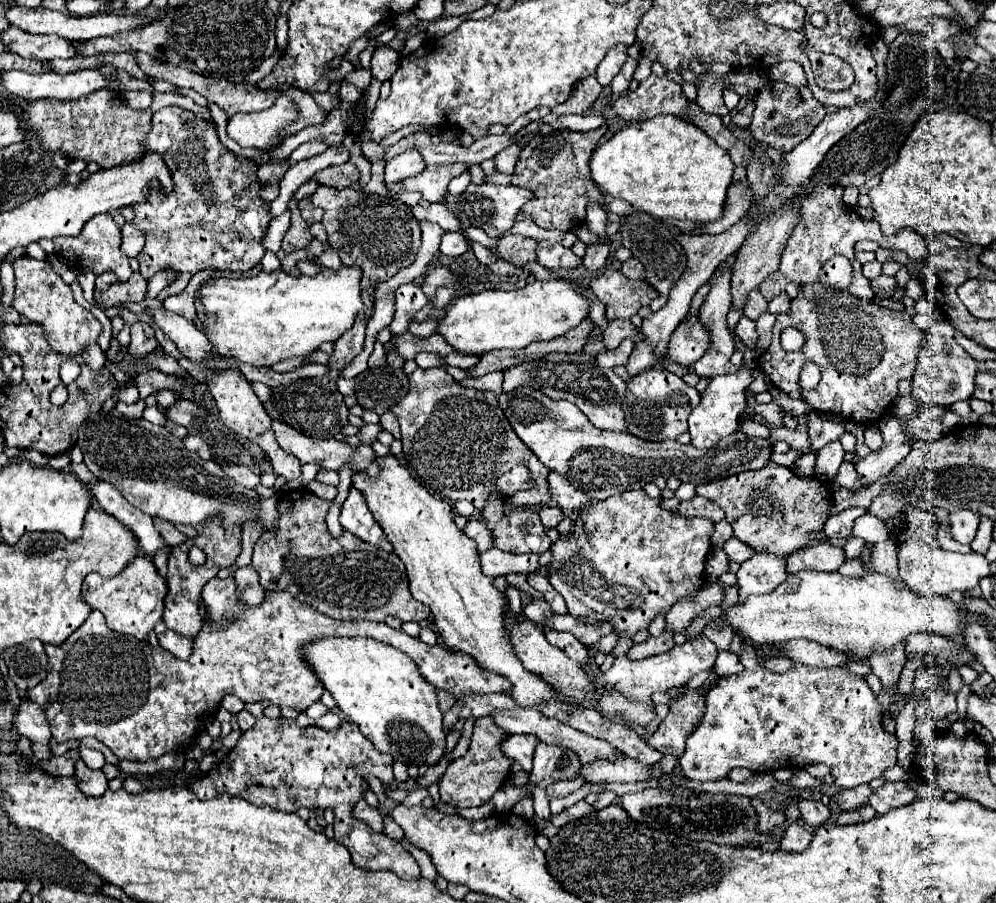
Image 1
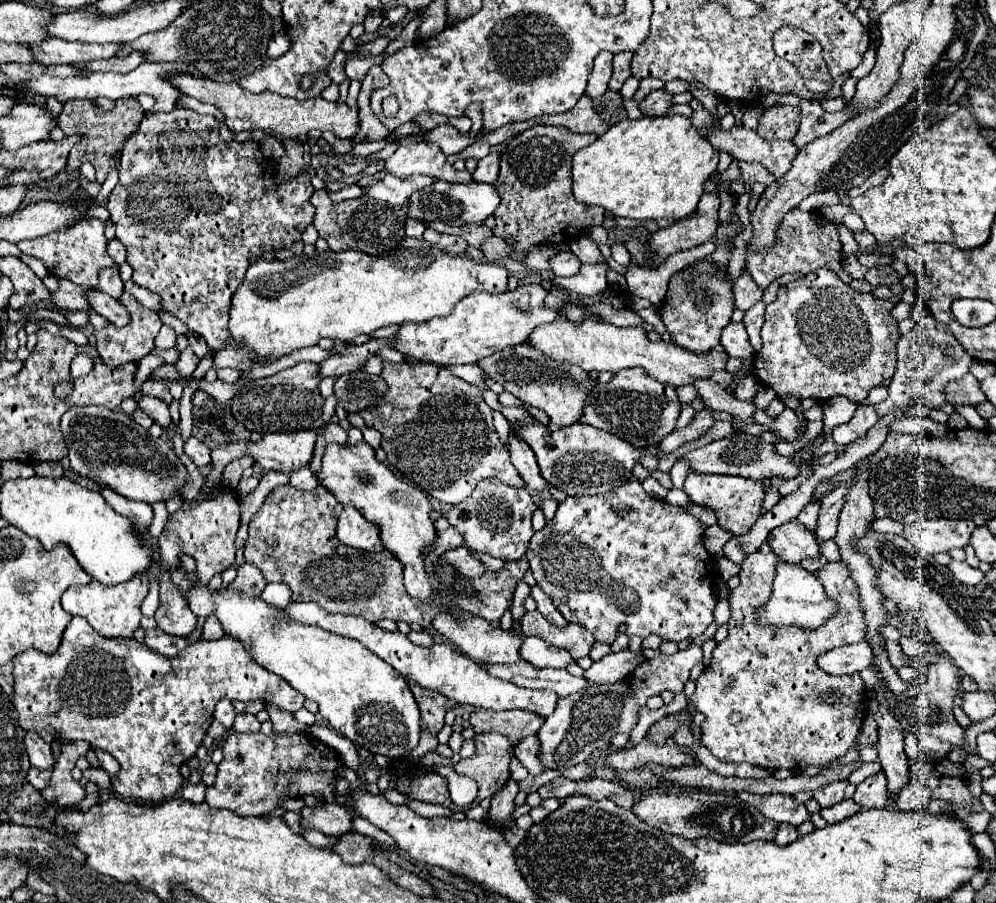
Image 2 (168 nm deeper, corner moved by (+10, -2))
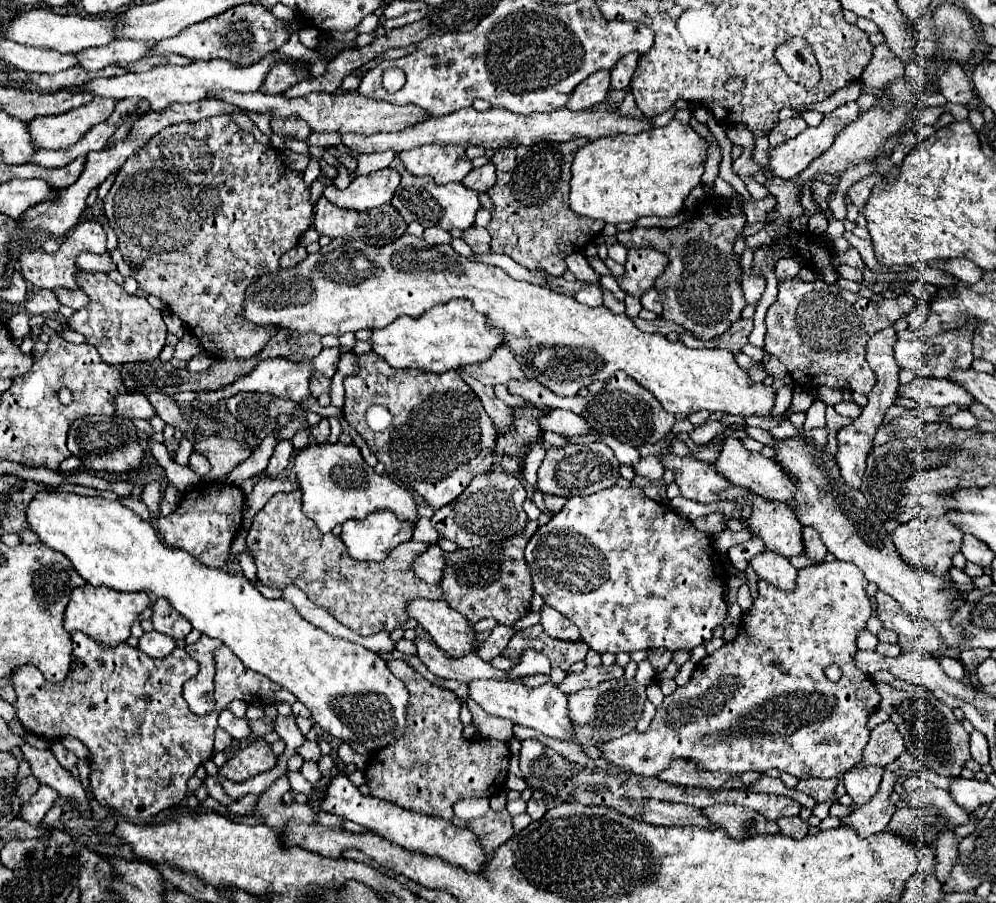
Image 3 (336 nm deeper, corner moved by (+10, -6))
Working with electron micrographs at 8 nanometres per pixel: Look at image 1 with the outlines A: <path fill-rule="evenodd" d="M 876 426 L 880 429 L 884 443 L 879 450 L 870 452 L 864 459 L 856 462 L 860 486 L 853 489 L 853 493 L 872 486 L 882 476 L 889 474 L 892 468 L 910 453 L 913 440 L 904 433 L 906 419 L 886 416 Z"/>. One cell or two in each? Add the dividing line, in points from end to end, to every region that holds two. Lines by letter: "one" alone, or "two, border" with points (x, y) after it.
A: one

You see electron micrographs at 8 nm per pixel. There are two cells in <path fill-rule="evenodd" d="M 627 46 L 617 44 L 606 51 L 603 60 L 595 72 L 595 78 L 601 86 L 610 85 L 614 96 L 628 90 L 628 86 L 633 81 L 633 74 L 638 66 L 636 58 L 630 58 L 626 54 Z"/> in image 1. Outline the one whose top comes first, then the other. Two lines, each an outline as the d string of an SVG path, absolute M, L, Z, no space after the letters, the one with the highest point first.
M617 44L606 51L606 55L601 60L597 72L595 72L595 78L601 86L609 86L616 77L616 74L620 72L624 62L629 58L626 50L627 46Z
M627 58L626 62L624 62L620 72L616 74L614 80L612 80L610 84L610 89L614 96L618 96L621 94L620 92L624 92L624 90L628 90L628 86L633 81L633 74L635 73L636 67L638 66L638 60L636 58Z

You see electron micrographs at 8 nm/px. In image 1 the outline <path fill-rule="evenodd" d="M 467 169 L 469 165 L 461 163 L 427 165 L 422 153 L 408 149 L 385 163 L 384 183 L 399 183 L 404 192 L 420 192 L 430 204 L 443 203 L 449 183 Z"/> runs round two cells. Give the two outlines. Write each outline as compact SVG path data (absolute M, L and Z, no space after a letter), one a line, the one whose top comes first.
M408 149L385 163L385 185L397 184L406 178L418 176L427 168L422 153Z
M461 163L427 165L421 174L406 178L399 184L404 188L404 192L420 192L422 200L430 204L443 203L449 183L467 169L469 165Z

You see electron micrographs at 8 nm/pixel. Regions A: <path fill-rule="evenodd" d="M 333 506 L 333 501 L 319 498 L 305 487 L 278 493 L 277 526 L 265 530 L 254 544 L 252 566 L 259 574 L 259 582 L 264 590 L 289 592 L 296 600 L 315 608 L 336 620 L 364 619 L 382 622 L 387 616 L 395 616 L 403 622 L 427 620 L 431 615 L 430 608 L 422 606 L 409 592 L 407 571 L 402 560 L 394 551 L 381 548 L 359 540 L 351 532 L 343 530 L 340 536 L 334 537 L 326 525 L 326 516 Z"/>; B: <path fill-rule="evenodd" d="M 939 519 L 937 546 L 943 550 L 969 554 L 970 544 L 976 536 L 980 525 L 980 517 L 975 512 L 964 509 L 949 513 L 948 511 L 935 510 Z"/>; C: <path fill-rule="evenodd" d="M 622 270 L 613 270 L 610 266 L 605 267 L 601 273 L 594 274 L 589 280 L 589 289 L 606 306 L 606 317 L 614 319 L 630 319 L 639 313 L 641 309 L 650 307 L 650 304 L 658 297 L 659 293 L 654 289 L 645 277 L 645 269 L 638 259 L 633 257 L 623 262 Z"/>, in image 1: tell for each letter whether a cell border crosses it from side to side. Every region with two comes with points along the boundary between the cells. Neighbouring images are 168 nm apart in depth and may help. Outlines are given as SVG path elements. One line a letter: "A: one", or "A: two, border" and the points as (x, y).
A: one
B: two, border (949, 513), (946, 516), (948, 533), (953, 539), (963, 544)
C: two, border (621, 270), (631, 279), (645, 281)

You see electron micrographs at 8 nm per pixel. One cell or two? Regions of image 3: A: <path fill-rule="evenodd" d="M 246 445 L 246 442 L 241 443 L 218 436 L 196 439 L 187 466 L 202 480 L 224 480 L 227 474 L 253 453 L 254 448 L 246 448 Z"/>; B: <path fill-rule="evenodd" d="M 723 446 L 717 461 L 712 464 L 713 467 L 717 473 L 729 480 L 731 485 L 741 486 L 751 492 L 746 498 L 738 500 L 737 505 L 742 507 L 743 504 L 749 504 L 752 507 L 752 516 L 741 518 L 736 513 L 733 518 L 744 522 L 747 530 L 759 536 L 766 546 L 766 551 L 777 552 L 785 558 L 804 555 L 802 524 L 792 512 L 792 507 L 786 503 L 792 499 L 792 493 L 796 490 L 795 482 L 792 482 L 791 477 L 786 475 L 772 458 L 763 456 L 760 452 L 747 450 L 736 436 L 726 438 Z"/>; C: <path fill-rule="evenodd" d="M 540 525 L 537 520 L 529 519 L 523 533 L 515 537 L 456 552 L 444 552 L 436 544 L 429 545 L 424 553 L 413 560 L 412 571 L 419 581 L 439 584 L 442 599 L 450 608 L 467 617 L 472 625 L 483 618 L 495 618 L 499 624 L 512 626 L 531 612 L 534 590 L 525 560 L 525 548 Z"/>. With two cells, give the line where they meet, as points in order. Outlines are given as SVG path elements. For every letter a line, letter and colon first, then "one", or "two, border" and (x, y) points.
A: two, border (193, 452), (197, 451), (200, 453), (209, 463), (210, 468), (204, 479)
B: two, border (751, 493), (753, 492), (766, 499), (783, 501), (785, 503)
C: two, border (445, 552), (442, 555), (444, 564), (439, 583)

